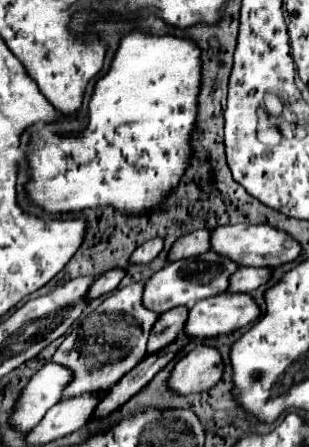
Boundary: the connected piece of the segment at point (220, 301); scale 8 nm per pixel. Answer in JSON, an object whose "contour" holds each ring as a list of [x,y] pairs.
{"contour":[[[225,291],[223,295],[195,303],[189,309],[189,319],[183,331],[193,339],[217,337],[251,325],[259,315],[261,309],[249,293]]]}

